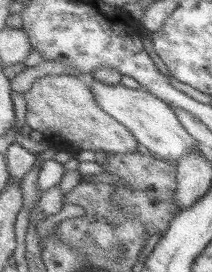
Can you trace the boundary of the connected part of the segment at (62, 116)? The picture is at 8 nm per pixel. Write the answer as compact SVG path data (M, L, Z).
M56 74L52 76L42 76L31 82L30 89L22 95L25 102L25 121L32 129L43 136L43 141L56 151L63 151L66 154L76 154L79 151L102 151L105 154L125 154L136 153L136 142L128 133L124 126L109 118L102 110L99 110L88 86L86 77L66 76L66 74Z

